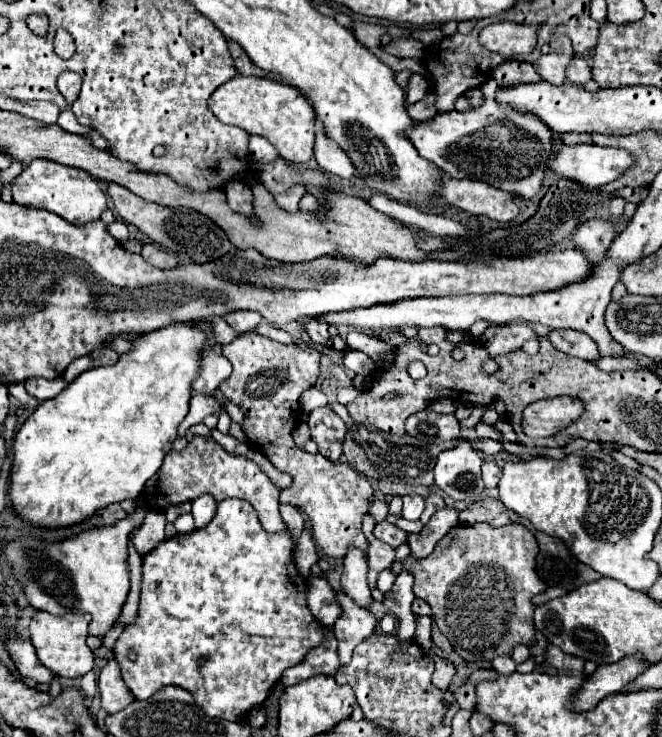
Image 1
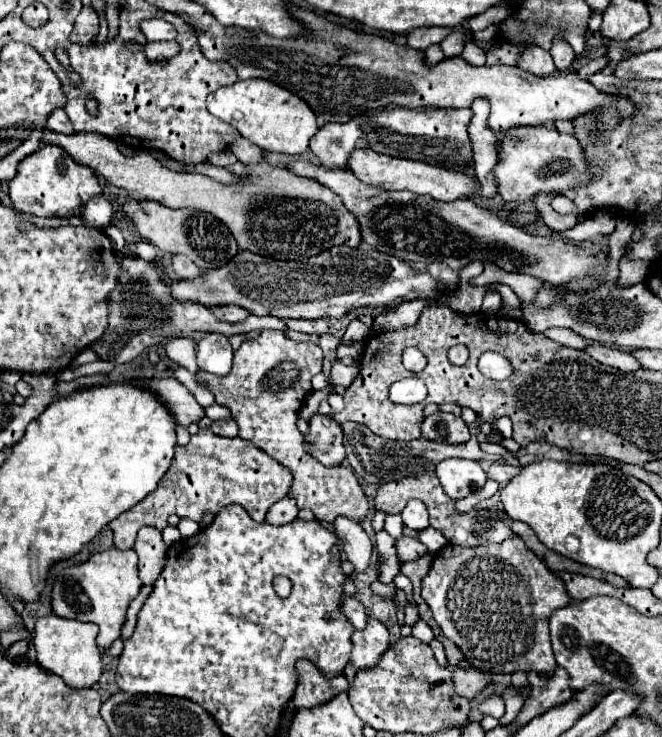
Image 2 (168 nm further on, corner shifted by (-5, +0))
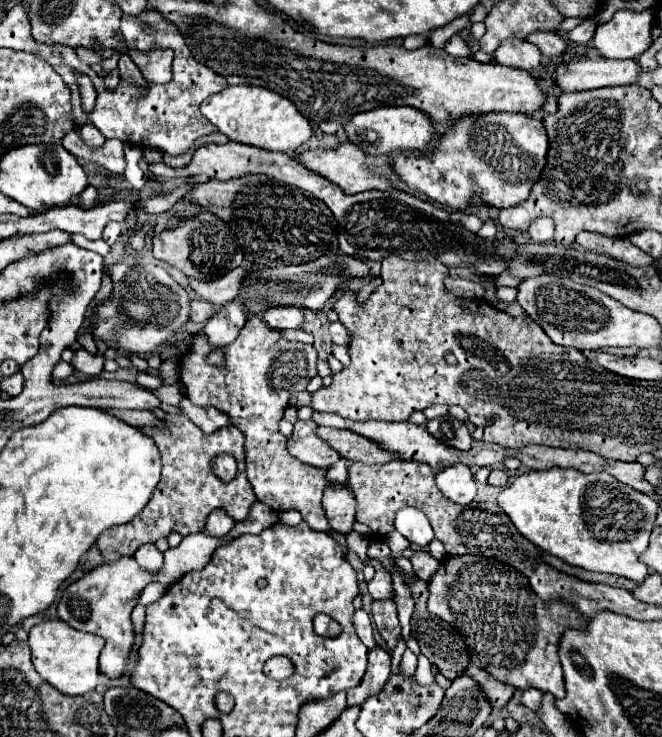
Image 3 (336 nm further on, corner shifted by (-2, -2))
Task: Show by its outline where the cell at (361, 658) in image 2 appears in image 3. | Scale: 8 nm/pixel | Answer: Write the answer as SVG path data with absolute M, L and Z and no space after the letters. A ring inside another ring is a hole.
M377 644L367 654L365 676L361 678L361 682L357 686L347 690L347 704L359 706L367 696L381 692L389 674L391 674L391 654L387 654L387 650Z

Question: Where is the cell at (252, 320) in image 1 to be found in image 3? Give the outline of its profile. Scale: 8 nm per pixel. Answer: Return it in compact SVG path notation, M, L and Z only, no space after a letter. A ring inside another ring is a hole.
M191 300L191 302L193 302L193 304L191 304L191 308L193 308L193 312L191 312L191 320L193 320L193 322L205 324L207 320L211 320L211 318L219 312L217 306L213 306L213 304L205 302L205 300Z

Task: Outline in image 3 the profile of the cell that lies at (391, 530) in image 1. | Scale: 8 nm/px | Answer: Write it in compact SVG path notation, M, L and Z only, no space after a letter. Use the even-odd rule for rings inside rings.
M425 550L413 552L411 564L413 564L413 572L415 572L419 578L427 580L427 582L431 580L433 572L439 568L439 560L435 560L435 558L433 558L429 552L425 552Z

